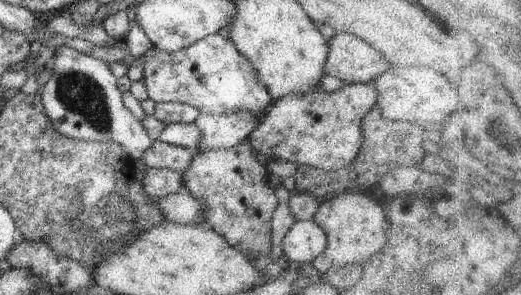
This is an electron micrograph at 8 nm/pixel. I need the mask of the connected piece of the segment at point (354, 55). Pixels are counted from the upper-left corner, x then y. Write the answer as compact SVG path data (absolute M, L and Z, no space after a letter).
M338 33L328 44L325 71L346 83L369 83L393 68L378 50L349 33Z

